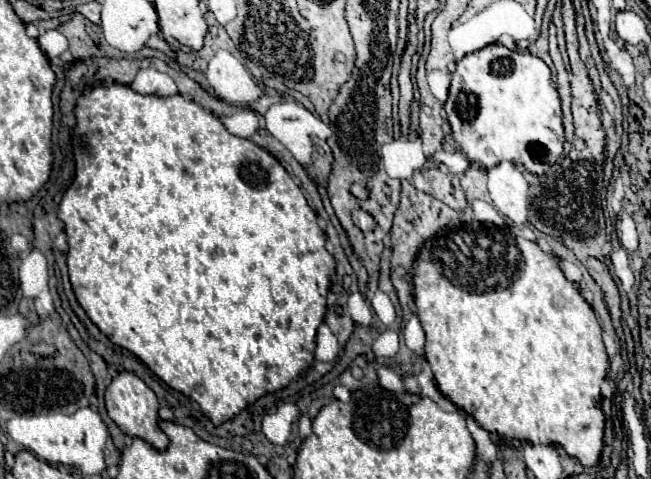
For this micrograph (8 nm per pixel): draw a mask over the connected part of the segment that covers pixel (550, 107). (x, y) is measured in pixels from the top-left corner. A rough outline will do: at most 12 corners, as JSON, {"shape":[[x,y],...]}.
{"shape":[[486,45],[458,61],[450,135],[482,169],[544,175],[562,155],[542,59]]}

